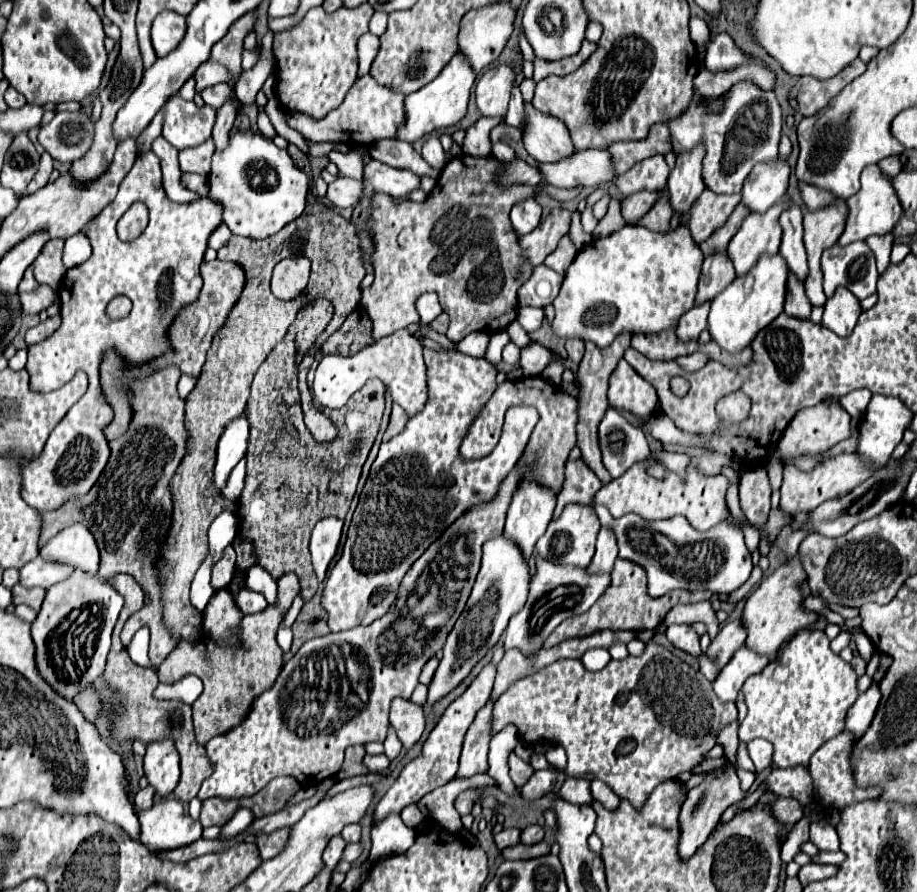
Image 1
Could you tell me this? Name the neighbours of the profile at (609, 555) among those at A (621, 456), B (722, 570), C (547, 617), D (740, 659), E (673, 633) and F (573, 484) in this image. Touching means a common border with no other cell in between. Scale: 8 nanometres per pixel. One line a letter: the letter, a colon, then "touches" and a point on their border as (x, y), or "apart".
A: apart
B: touches (614, 536)
C: touches (596, 573)
D: apart
E: apart
F: apart

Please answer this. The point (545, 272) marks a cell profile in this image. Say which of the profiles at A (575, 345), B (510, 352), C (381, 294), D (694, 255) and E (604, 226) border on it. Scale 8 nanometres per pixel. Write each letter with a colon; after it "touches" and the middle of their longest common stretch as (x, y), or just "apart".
A: apart
B: apart
C: touches (520, 285)
D: touches (560, 288)
E: apart

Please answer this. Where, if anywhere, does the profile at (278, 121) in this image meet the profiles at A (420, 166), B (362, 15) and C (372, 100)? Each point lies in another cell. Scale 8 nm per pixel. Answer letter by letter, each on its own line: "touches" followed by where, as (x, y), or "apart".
A: apart
B: touches (280, 104)
C: touches (293, 128)

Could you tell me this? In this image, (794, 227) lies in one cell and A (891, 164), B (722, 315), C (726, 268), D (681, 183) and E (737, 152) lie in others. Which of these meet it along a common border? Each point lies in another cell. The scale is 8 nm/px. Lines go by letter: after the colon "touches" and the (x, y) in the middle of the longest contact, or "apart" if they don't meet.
A: apart
B: touches (784, 260)
C: apart
D: apart
E: apart

